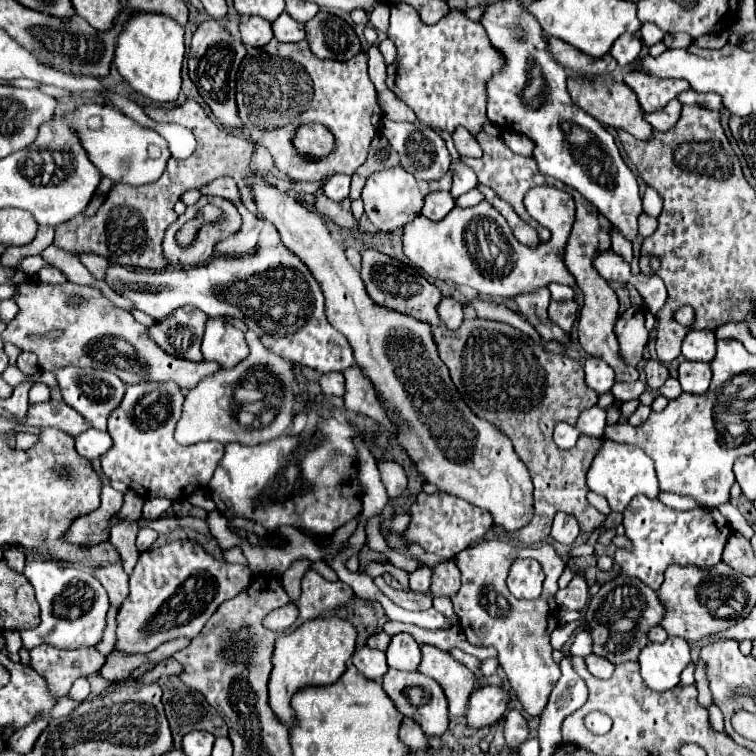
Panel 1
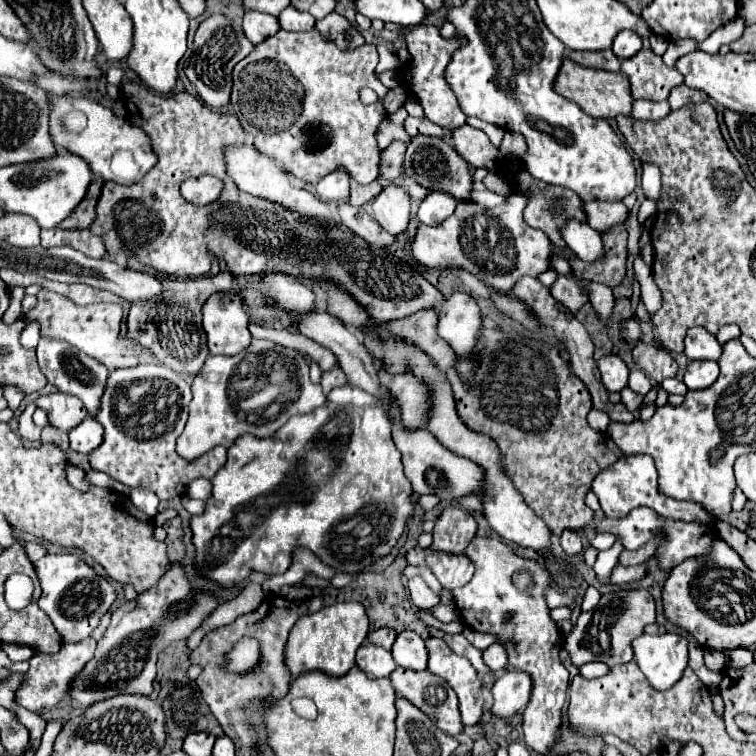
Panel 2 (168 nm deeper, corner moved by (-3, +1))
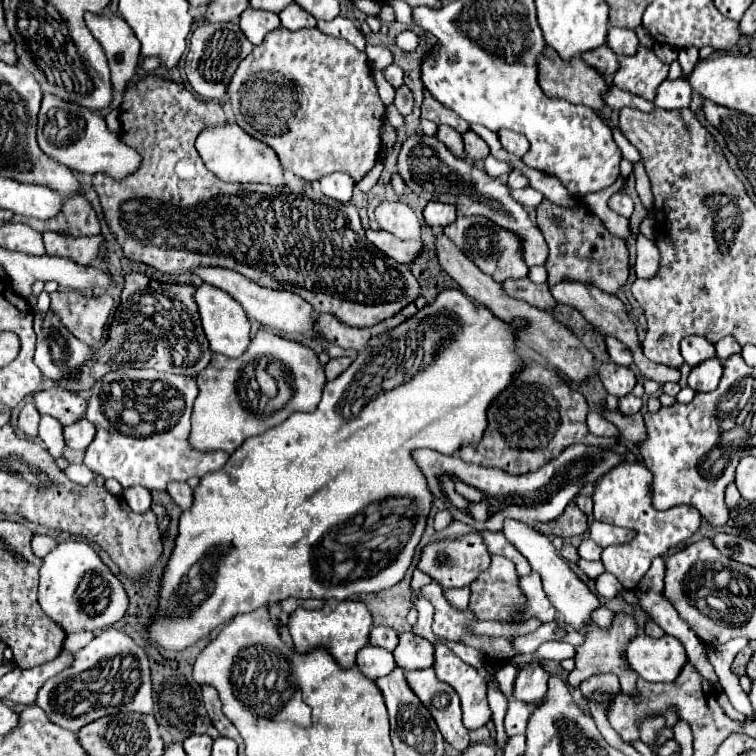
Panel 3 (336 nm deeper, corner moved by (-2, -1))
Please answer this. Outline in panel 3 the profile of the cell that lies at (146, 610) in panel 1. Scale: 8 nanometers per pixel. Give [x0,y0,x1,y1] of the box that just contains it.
[36,627,154,733]

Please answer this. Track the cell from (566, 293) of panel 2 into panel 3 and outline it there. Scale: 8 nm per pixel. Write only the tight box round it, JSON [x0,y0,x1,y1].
[538,199,630,295]

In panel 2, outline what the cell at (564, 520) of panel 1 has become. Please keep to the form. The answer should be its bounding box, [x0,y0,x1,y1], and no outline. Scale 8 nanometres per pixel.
[561,531,583,555]

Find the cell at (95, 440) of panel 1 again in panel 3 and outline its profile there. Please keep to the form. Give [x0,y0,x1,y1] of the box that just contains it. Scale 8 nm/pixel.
[64,419,96,451]

